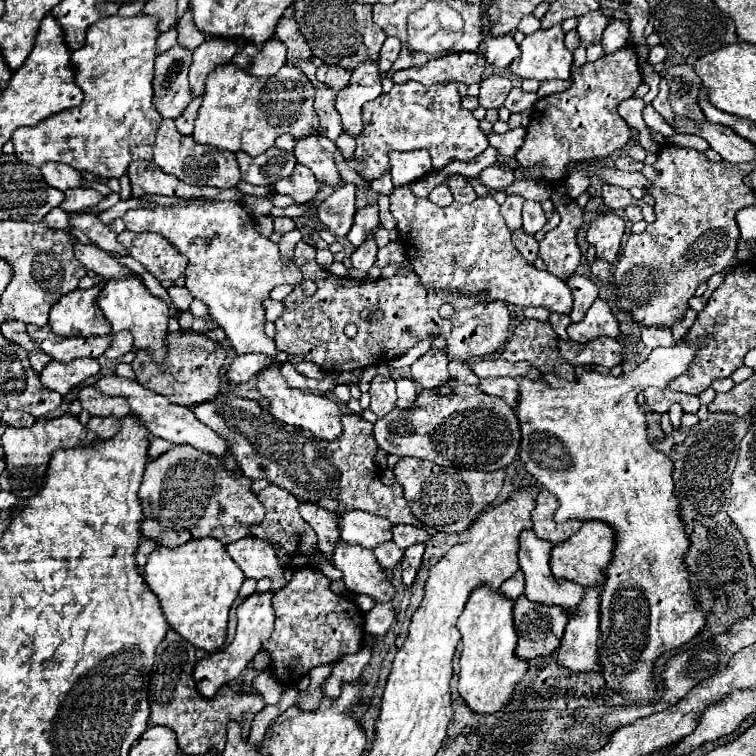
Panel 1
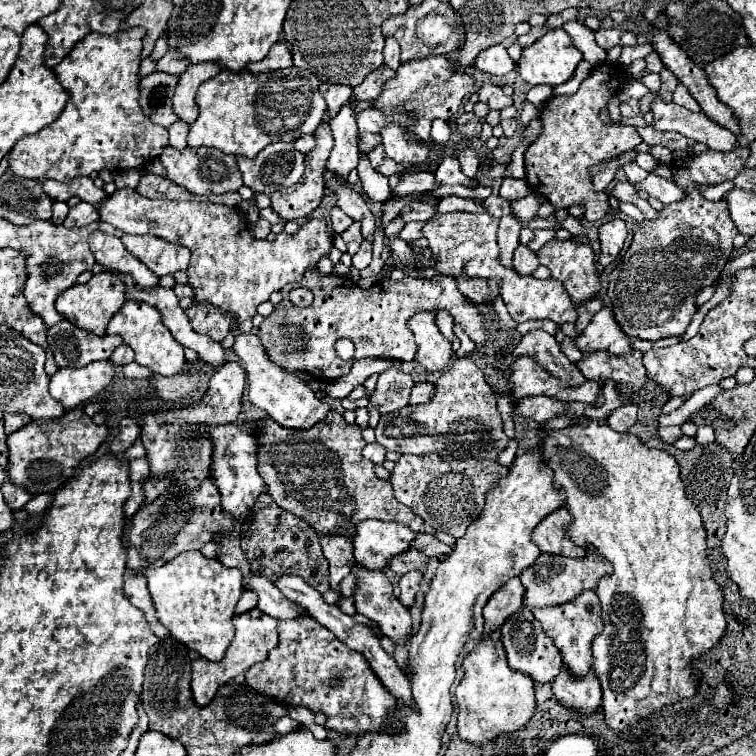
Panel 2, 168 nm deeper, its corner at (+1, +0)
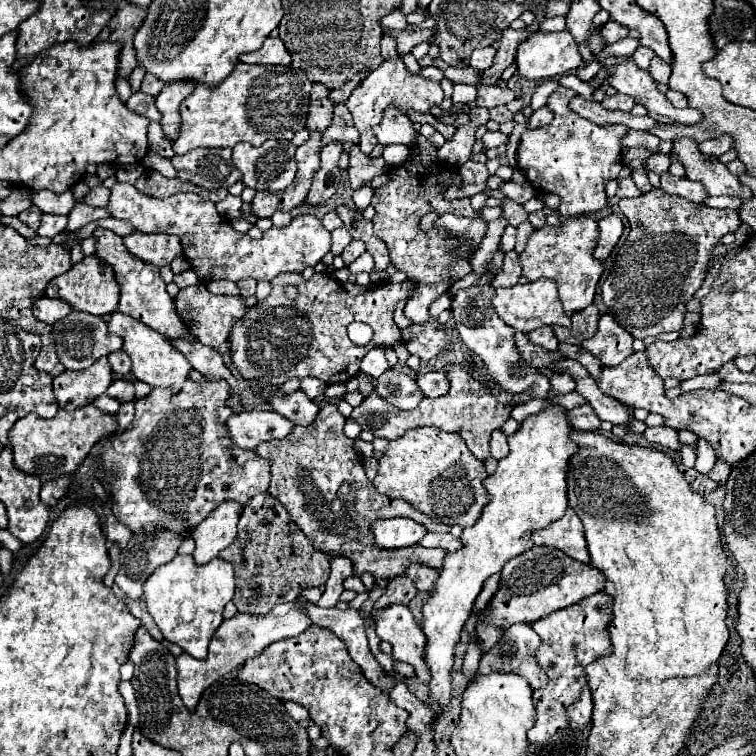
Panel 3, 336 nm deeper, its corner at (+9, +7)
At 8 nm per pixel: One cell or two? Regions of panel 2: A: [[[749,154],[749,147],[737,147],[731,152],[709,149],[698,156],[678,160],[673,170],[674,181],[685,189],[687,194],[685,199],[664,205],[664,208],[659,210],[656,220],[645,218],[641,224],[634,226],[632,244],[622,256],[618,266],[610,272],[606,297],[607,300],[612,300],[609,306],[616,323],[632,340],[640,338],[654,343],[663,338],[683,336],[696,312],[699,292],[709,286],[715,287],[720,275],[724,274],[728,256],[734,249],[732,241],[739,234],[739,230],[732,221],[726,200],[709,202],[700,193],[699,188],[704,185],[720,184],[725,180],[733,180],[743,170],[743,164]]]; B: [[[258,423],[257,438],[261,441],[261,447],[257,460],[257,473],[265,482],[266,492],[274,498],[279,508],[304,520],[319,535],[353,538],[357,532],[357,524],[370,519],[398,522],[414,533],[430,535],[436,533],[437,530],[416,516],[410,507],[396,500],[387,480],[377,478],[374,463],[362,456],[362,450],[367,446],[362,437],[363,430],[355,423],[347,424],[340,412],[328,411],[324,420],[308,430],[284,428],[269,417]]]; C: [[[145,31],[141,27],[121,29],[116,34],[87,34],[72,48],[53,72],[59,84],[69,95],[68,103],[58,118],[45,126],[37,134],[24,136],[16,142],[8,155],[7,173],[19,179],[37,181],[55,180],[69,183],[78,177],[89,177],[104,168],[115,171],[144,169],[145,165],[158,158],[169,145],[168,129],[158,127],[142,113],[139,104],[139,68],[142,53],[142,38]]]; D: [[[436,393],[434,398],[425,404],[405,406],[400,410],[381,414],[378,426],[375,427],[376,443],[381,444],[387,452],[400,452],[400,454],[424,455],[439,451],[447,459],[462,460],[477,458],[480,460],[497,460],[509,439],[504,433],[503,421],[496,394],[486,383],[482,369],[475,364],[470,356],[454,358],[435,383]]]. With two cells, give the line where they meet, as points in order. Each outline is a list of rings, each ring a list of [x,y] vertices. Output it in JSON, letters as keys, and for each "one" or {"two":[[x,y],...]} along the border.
{"A":"one","B":"one","C":"one","D":"one"}

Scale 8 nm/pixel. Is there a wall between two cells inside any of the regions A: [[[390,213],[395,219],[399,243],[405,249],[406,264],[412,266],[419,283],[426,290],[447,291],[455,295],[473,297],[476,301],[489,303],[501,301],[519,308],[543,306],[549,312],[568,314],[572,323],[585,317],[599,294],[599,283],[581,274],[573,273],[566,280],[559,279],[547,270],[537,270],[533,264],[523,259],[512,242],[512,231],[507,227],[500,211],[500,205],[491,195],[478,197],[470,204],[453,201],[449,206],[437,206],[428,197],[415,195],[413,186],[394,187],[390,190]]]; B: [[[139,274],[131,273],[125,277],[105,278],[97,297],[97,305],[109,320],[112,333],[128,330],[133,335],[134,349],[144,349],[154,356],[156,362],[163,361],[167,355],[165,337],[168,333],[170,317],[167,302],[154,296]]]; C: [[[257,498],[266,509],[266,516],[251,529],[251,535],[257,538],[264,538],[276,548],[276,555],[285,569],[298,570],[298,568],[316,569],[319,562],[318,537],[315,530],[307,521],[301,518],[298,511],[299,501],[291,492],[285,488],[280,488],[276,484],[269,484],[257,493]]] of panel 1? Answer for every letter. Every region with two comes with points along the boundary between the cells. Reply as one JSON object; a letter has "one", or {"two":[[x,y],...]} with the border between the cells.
{"A":{"two":[[567,281],[566,283],[572,294],[569,314]]},"B":"one","C":"one"}

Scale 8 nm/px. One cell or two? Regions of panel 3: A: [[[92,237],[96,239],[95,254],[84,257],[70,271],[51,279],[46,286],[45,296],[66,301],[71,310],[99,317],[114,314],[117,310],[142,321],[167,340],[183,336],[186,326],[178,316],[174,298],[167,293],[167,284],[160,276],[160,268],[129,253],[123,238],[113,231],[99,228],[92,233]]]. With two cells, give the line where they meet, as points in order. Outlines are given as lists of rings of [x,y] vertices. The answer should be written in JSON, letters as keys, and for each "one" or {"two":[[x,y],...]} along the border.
{"A":{"two":[[95,253],[102,262],[113,270],[119,289],[117,309]]}}

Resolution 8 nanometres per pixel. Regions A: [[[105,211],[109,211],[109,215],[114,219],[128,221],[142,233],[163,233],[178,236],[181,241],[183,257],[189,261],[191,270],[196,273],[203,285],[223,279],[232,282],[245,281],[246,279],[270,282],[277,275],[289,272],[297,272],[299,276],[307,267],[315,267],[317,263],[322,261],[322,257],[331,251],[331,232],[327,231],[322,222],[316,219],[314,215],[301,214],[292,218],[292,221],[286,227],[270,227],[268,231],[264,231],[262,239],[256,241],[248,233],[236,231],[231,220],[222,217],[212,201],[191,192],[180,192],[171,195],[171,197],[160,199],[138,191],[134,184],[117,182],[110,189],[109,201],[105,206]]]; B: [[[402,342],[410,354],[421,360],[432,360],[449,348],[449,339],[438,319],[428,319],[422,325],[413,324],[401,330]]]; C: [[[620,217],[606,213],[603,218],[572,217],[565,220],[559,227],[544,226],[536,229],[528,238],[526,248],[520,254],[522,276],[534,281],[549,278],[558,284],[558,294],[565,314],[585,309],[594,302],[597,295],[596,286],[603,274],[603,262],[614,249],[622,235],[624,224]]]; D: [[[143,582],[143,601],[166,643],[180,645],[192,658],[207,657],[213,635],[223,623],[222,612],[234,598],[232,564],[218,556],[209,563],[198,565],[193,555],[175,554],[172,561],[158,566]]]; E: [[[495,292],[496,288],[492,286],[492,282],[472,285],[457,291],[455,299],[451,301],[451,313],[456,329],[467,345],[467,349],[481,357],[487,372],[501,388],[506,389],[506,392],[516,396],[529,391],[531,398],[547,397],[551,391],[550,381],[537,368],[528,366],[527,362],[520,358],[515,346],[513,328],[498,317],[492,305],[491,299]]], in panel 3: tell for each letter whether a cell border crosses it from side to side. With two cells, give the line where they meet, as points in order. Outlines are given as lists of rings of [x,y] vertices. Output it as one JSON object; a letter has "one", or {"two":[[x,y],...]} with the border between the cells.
{"A":"one","B":"one","C":{"two":[[597,220],[598,234],[592,254],[602,262]]},"D":"one","E":"one"}

